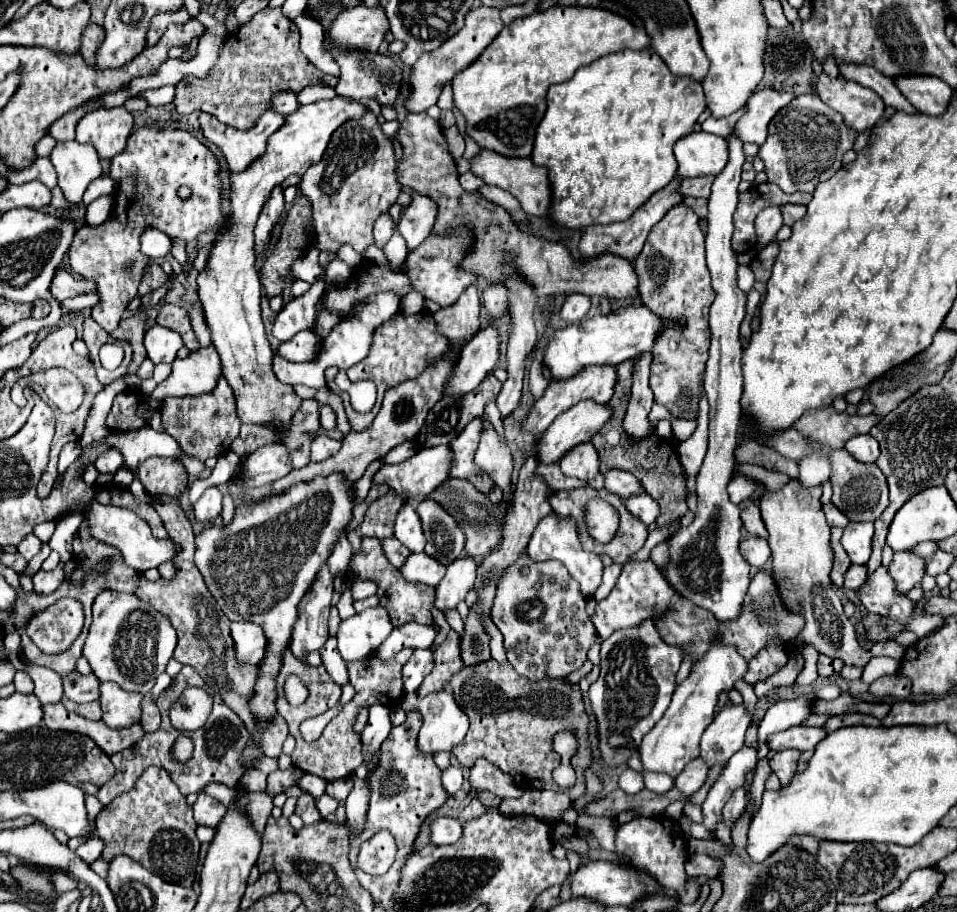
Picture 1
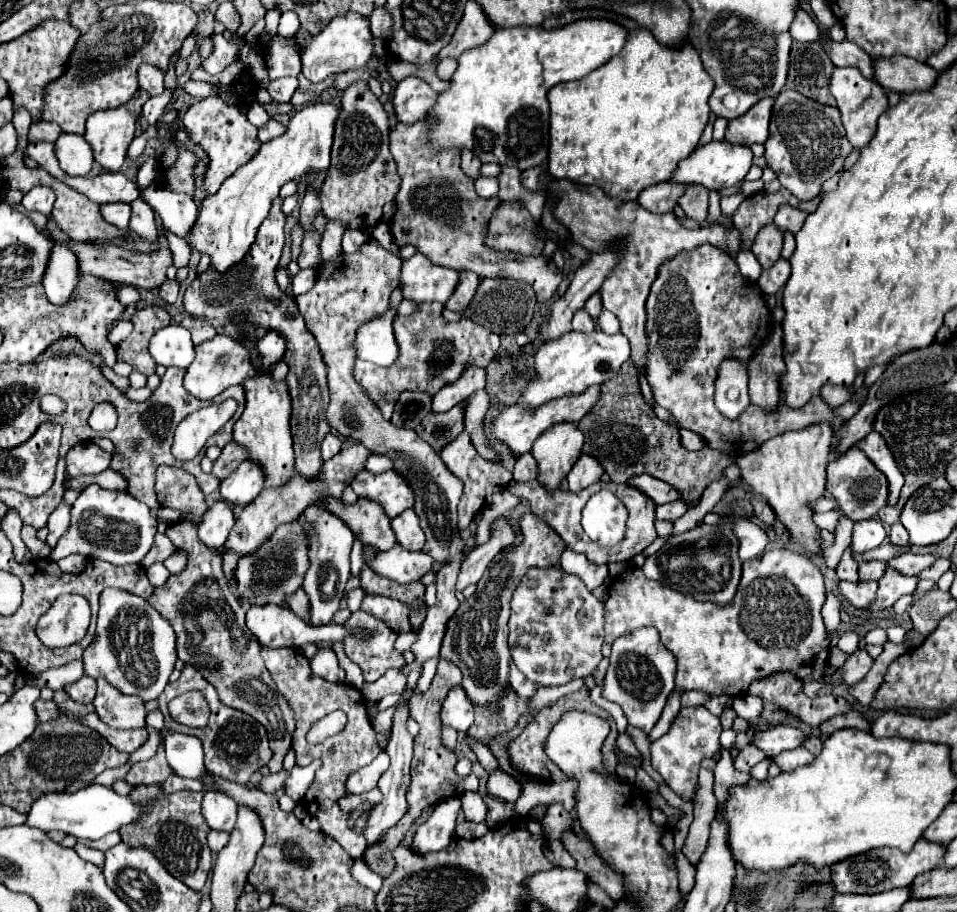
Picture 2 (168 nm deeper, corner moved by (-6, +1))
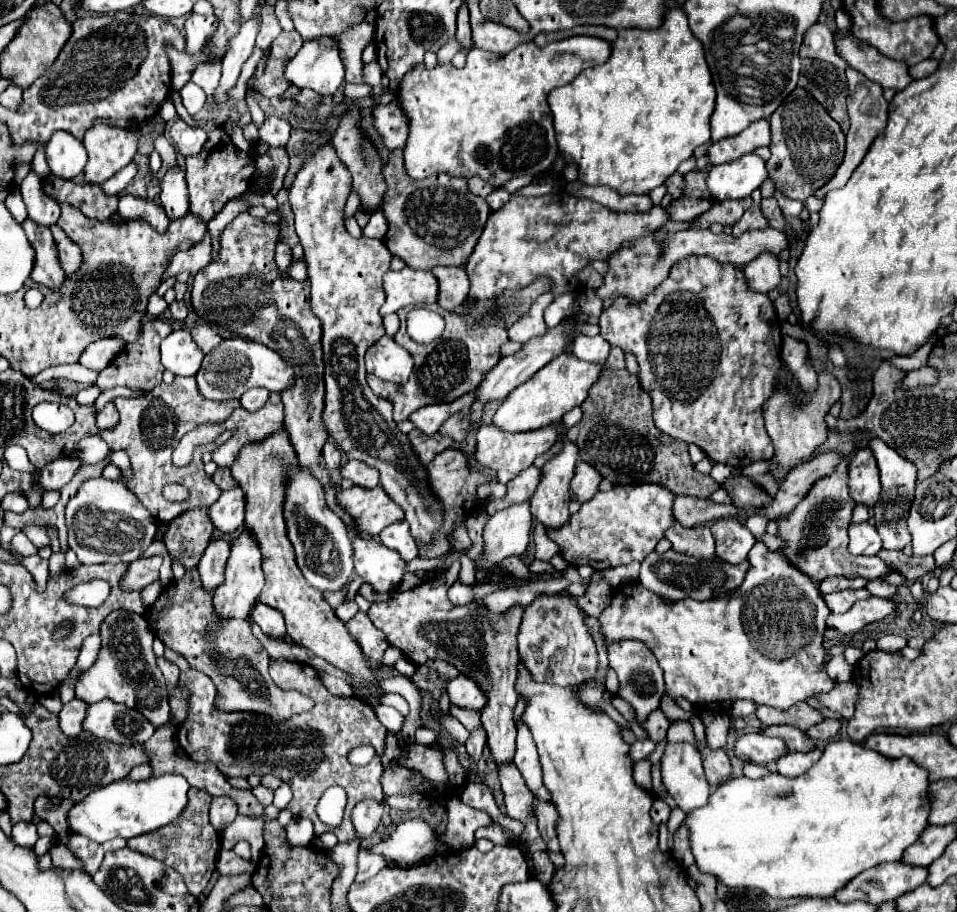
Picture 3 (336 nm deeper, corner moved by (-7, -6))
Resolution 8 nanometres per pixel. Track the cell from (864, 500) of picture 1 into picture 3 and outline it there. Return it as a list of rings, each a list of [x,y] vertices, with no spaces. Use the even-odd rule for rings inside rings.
[[[859,449],[851,455],[849,463],[849,493],[855,503],[865,503],[873,507],[879,495],[879,469],[873,453],[869,449]]]

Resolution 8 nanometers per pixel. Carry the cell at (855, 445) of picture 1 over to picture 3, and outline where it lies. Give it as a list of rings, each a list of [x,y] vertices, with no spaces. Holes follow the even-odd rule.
[[[873,439],[871,451],[877,459],[879,471],[881,471],[881,501],[875,503],[875,527],[883,539],[883,549],[887,551],[901,551],[907,543],[911,543],[911,535],[907,531],[907,517],[909,517],[909,507],[913,501],[915,493],[915,481],[917,481],[917,469],[915,465],[901,457],[895,449],[885,445],[881,439]]]

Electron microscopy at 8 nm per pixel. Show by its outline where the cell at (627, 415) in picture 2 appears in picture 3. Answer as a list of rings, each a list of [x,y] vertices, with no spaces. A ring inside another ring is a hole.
[[[611,349],[607,371],[589,389],[589,395],[581,405],[583,419],[567,431],[567,439],[577,443],[581,461],[593,465],[605,479],[613,481],[615,485],[661,483],[675,495],[707,499],[713,491],[719,489],[719,483],[709,475],[695,471],[687,443],[677,441],[655,427],[651,417],[651,399],[641,389],[639,379],[627,371],[623,357],[623,351]]]

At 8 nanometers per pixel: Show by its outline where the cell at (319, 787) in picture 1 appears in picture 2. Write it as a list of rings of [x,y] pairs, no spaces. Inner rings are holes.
[[[294,766],[290,770],[286,784],[284,784],[284,790],[292,800],[302,802],[302,798],[308,792],[312,782],[314,782],[314,768],[312,766]]]

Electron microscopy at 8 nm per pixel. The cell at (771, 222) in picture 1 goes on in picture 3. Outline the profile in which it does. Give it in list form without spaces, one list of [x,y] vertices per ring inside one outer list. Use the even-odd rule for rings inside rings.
[[[759,255],[753,263],[745,265],[743,275],[751,291],[769,293],[781,283],[779,259],[773,259],[773,255]]]

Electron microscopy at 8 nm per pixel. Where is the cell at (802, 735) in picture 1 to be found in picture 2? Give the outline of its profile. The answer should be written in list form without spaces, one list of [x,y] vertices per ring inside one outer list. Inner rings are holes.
[[[776,726],[772,730],[764,730],[760,734],[754,734],[752,742],[766,752],[768,758],[774,758],[776,754],[784,750],[792,750],[796,746],[802,746],[806,740],[806,732],[792,726]]]

